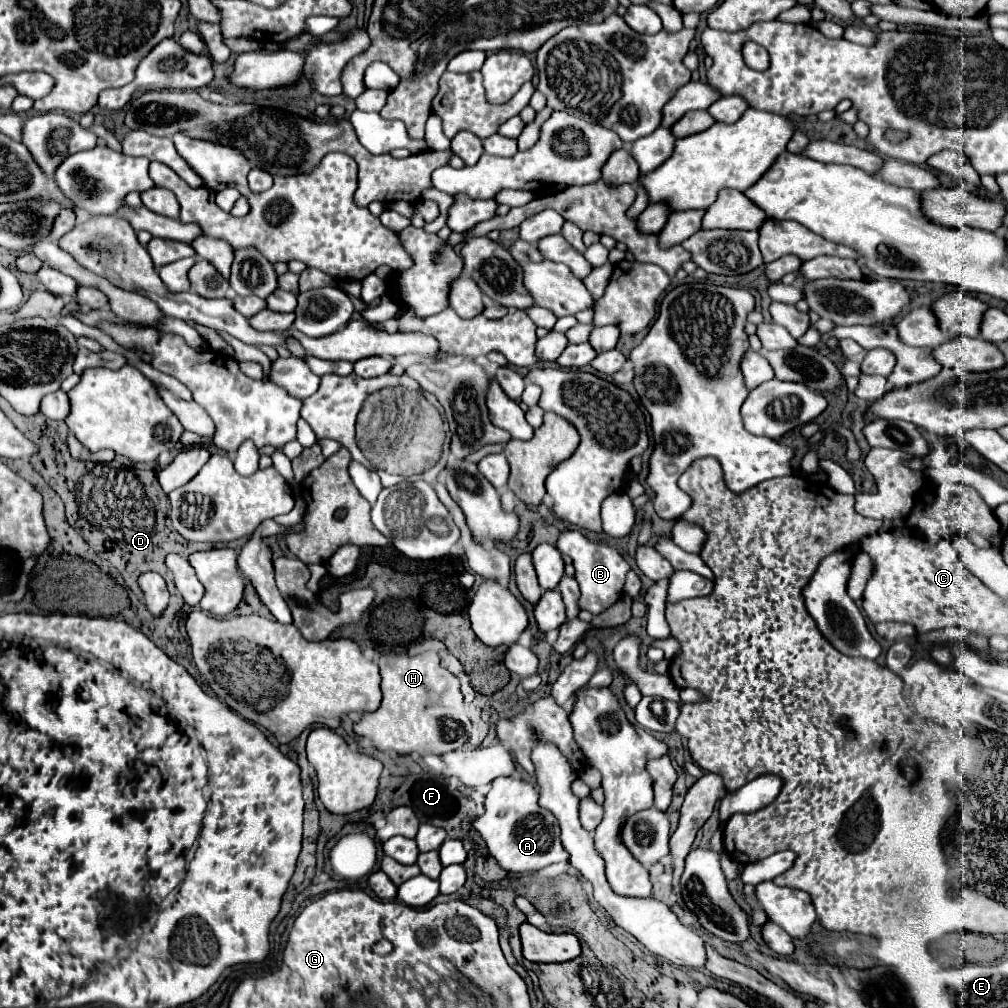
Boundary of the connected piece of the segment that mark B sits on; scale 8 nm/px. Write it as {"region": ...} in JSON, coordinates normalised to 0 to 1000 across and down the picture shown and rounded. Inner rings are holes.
{"region":[[[574,526],[557,528],[555,534],[553,534],[553,544],[559,550],[568,554],[568,562],[572,565],[570,573],[572,573],[574,585],[576,585],[576,595],[574,595],[576,605],[584,605],[588,611],[592,611],[616,593],[620,571],[624,567],[624,560],[616,554],[616,550],[612,546],[608,546],[600,540],[584,538]]]}

